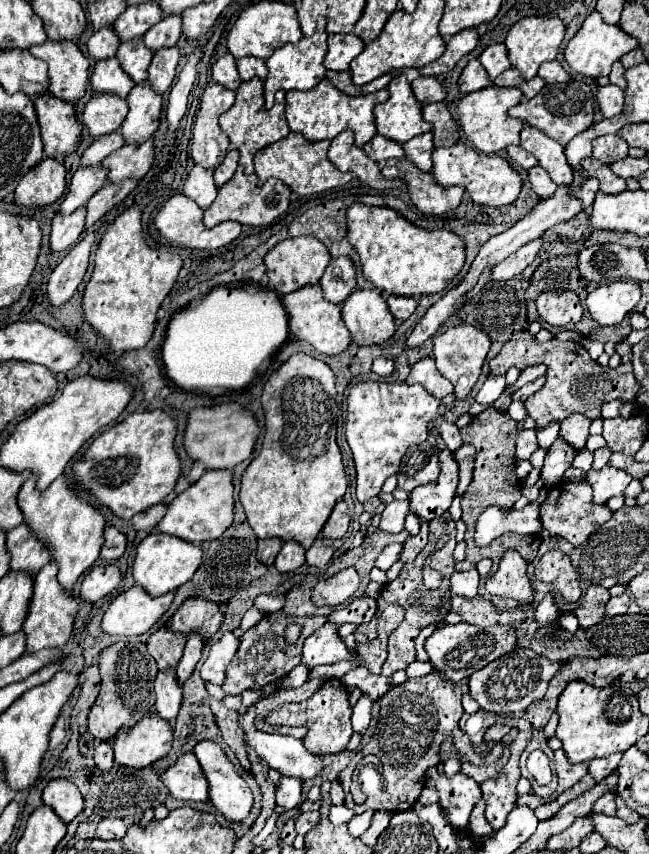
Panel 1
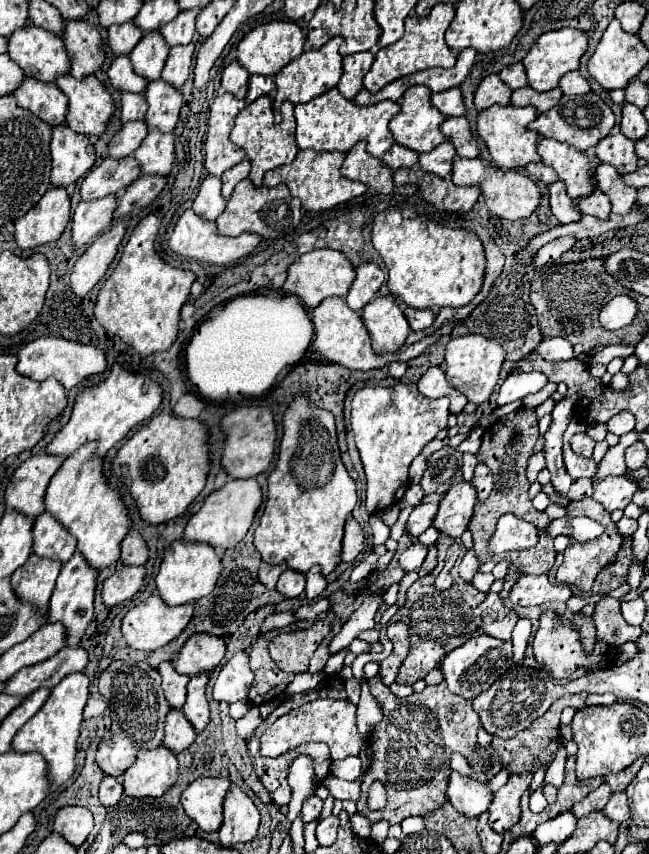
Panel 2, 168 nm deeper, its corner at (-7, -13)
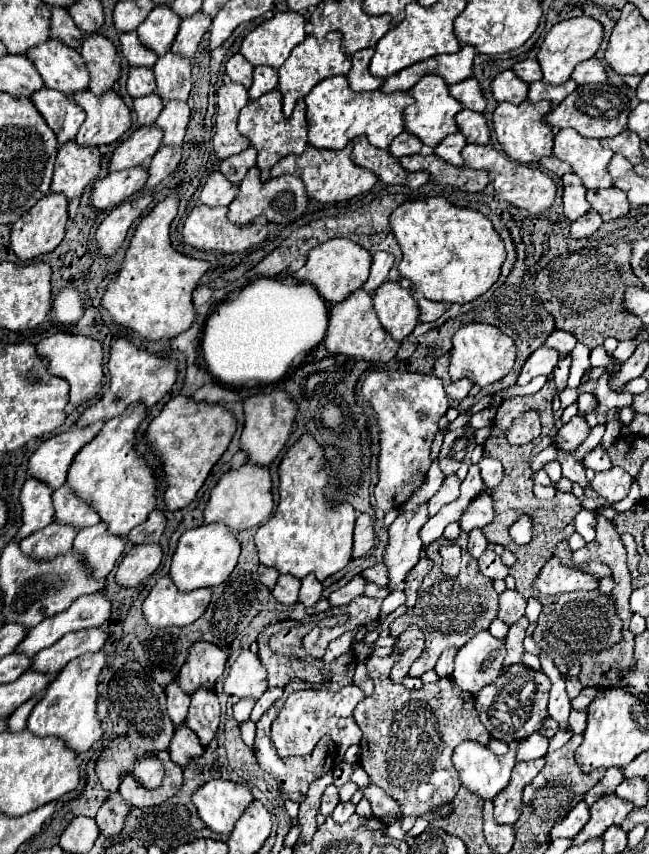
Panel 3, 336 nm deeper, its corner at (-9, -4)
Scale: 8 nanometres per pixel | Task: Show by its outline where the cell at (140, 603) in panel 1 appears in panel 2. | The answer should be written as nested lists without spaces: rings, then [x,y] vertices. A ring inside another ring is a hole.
[[[153,593],[143,603],[135,605],[133,609],[127,611],[127,615],[123,617],[123,623],[121,623],[121,633],[123,633],[123,639],[127,641],[129,647],[141,649],[141,651],[155,651],[155,649],[167,645],[171,639],[175,639],[185,629],[191,615],[193,615],[193,605],[191,603],[171,607],[171,605],[163,603],[157,593]]]

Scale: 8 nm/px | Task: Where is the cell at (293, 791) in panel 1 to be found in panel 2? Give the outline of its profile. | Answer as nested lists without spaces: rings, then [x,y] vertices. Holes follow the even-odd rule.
[[[311,795],[303,801],[303,821],[309,823],[309,821],[315,821],[321,813],[321,807],[323,807],[323,801],[317,797],[317,795]]]

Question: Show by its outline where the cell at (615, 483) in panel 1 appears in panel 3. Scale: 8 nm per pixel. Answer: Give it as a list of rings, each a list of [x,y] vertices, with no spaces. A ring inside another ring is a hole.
[[[615,466],[615,468],[611,468],[609,472],[599,472],[599,474],[595,474],[591,486],[593,486],[593,490],[595,490],[601,498],[605,498],[607,502],[619,502],[619,500],[623,500],[623,498],[629,494],[631,480],[633,480],[633,478],[631,478],[623,468]]]

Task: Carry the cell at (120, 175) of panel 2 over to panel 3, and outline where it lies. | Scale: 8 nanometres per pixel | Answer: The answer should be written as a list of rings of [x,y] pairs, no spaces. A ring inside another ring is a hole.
[[[153,124],[153,126],[141,126],[137,128],[131,138],[127,138],[111,158],[111,168],[109,172],[115,170],[125,170],[131,166],[145,166],[151,162],[155,152],[159,150],[163,140],[163,130]]]

